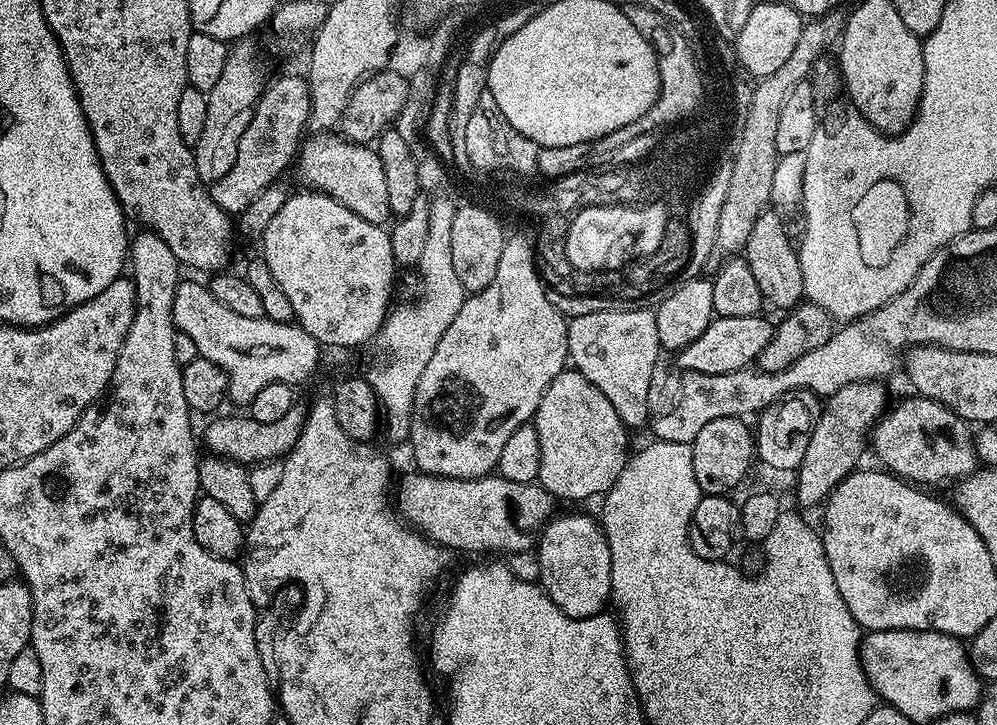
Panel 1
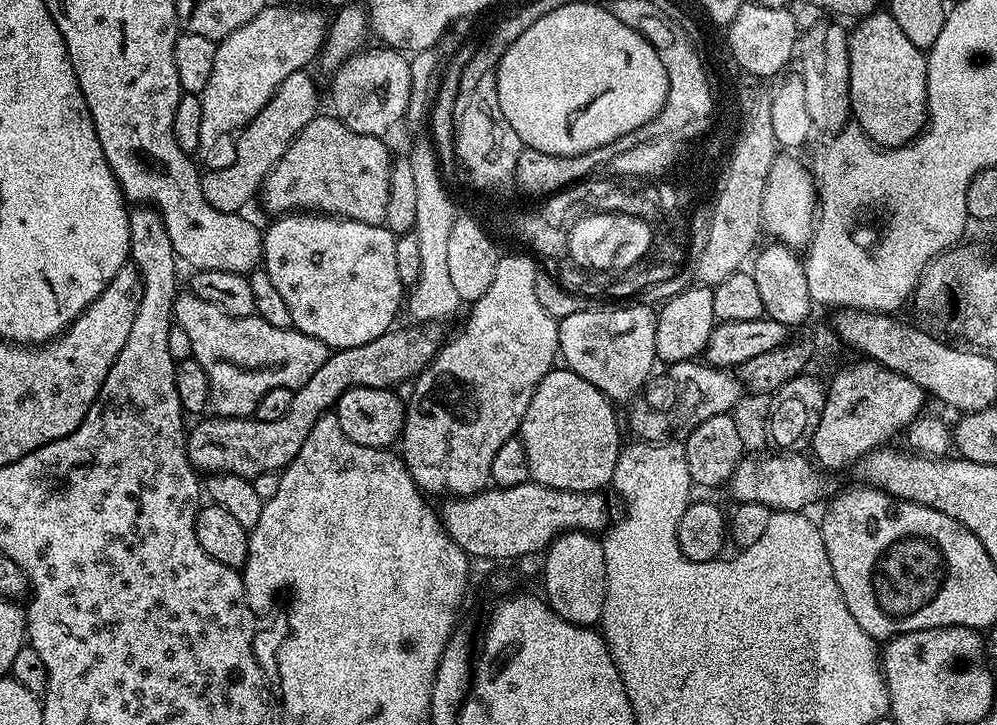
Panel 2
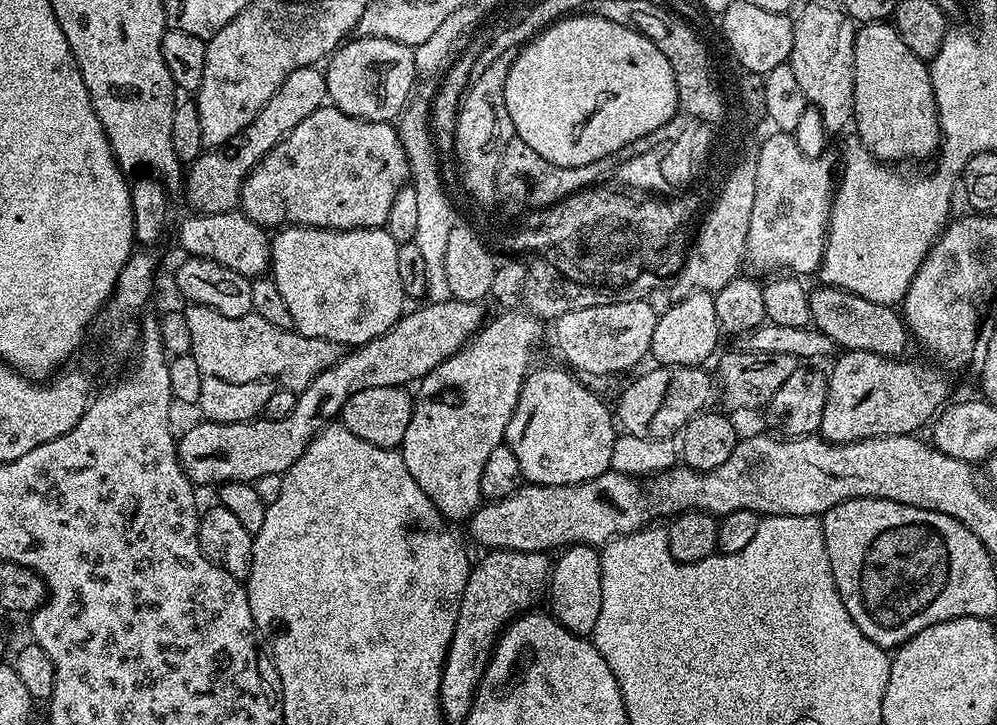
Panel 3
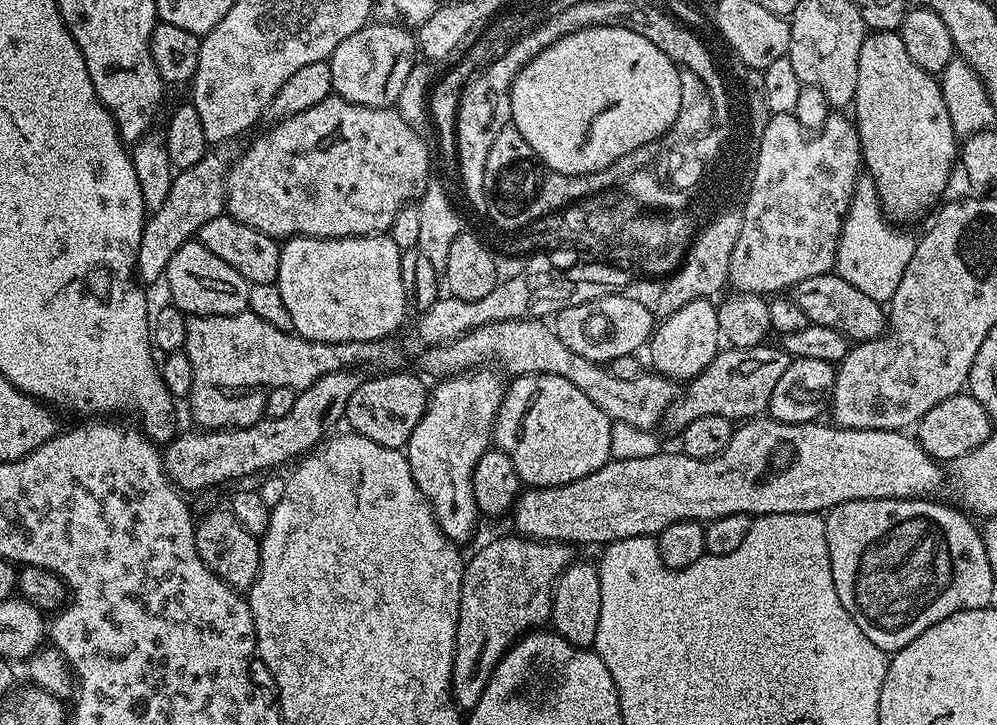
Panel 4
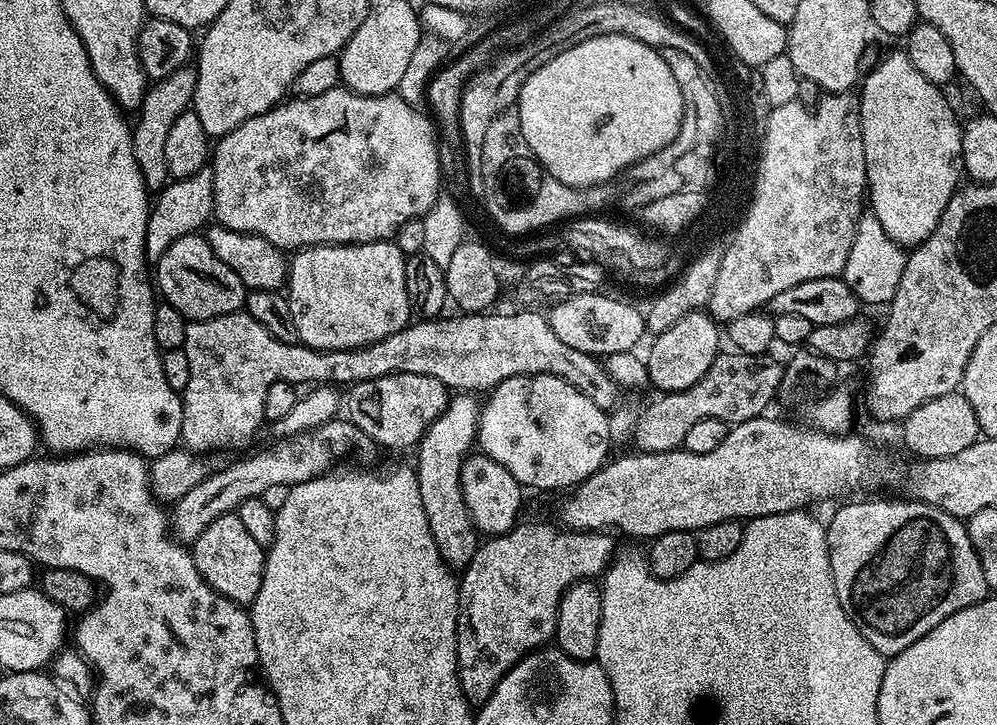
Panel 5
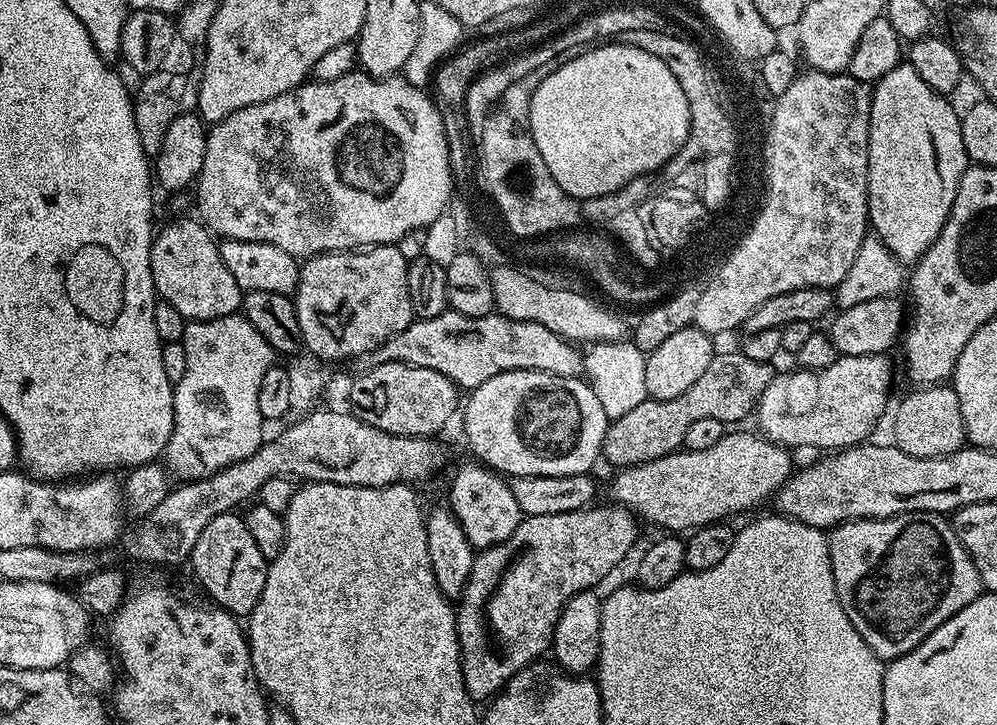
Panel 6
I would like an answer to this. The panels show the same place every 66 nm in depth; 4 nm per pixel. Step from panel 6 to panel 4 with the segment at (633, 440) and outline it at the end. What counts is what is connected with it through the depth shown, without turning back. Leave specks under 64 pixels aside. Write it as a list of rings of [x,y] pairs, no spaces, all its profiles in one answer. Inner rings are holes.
[[[762,343],[756,348],[734,348],[725,347],[717,351],[715,358],[702,370],[699,376],[690,381],[687,385],[688,393],[677,395],[676,401],[664,411],[662,421],[663,427],[668,427],[673,434],[679,434],[684,431],[694,418],[702,418],[706,414],[718,414],[718,418],[726,418],[733,422],[747,422],[753,418],[759,417],[765,411],[770,402],[770,394],[774,394],[774,386],[782,379],[782,374],[786,374],[786,366],[789,362],[789,355],[783,347],[768,348],[767,343]]]

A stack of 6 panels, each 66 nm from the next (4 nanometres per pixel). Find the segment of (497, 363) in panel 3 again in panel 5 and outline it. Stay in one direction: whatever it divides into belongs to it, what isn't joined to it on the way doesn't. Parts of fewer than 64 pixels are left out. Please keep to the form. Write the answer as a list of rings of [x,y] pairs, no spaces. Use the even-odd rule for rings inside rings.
[[[472,394],[453,395],[449,399],[448,405],[444,407],[443,414],[426,429],[414,452],[414,455],[416,455],[414,471],[418,490],[422,494],[422,506],[426,506],[426,518],[430,522],[430,534],[434,534],[434,542],[438,546],[445,564],[453,570],[467,568],[478,547],[476,524],[470,518],[470,510],[466,506],[466,498],[462,494],[462,482],[460,481],[464,457],[473,451],[476,444],[476,423],[478,421],[480,421],[480,404],[477,397]]]

